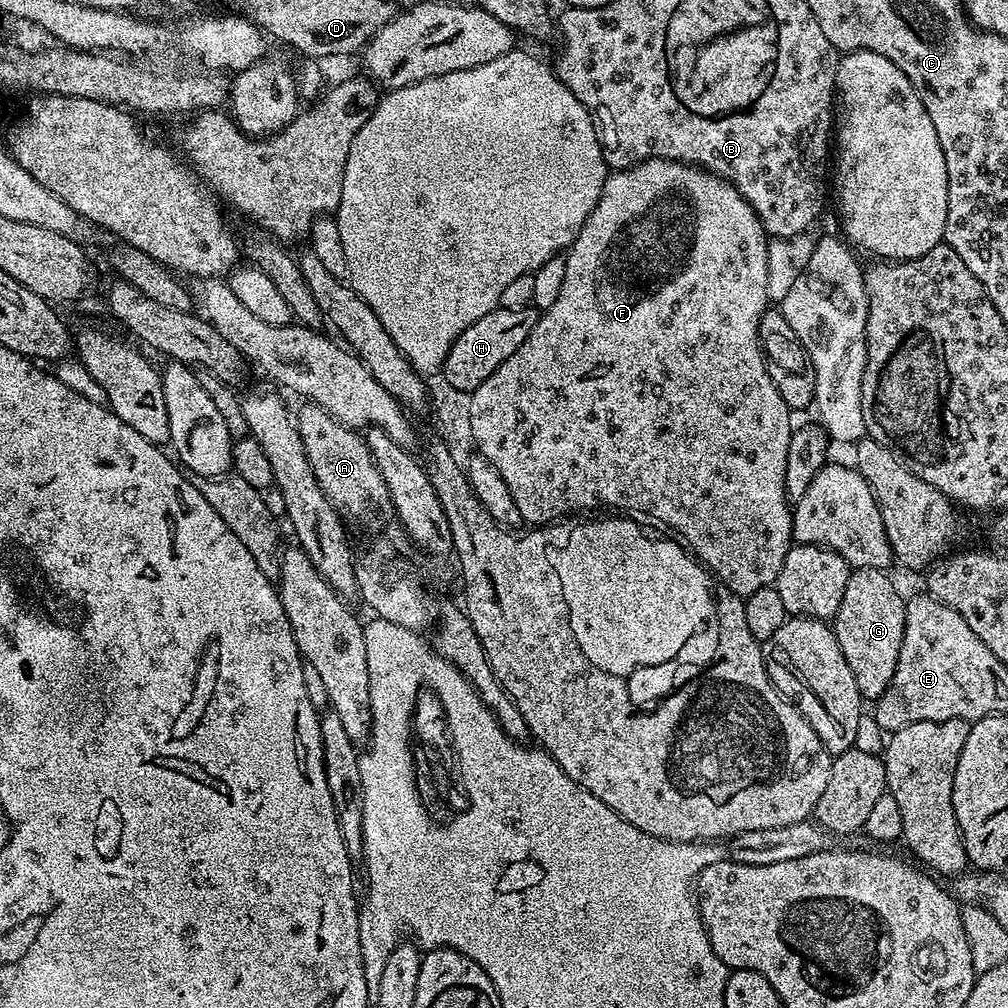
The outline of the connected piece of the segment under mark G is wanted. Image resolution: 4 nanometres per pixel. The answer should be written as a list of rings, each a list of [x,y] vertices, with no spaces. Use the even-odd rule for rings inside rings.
[[[858,568],[848,573],[846,590],[842,593],[842,606],[838,606],[834,617],[836,641],[842,650],[842,658],[846,658],[850,671],[854,673],[854,682],[858,682],[858,690],[865,701],[875,702],[890,686],[890,678],[894,678],[894,666],[898,666],[898,654],[902,650],[902,634],[906,614],[904,613],[905,597],[900,597],[898,589],[892,585],[887,571],[878,568]]]

